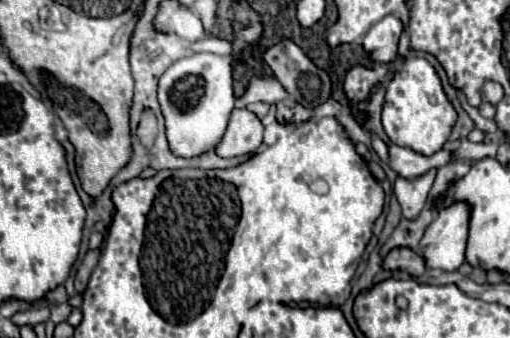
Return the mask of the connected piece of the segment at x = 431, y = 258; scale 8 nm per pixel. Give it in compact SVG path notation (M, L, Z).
M455 201L449 207L439 209L435 221L427 227L427 231L421 239L421 255L425 257L427 267L443 269L443 271L459 269L459 265L465 261L469 217L471 217L471 205L467 201Z

